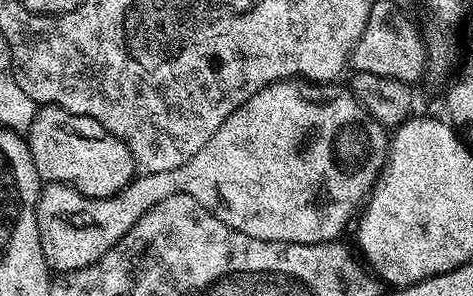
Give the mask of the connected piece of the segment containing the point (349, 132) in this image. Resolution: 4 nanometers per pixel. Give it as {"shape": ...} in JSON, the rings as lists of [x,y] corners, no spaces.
{"shape":[[[295,79],[268,84],[254,94],[214,134],[210,142],[182,166],[174,170],[158,170],[137,175],[115,196],[84,196],[69,184],[45,183],[36,203],[38,238],[42,242],[42,258],[53,273],[73,272],[89,268],[106,250],[114,247],[128,233],[130,226],[142,218],[158,202],[179,192],[194,198],[210,214],[227,226],[250,238],[262,238],[283,244],[331,244],[357,219],[376,187],[388,161],[389,129],[379,124],[361,106],[347,87],[327,92],[327,87],[313,86]]]}

